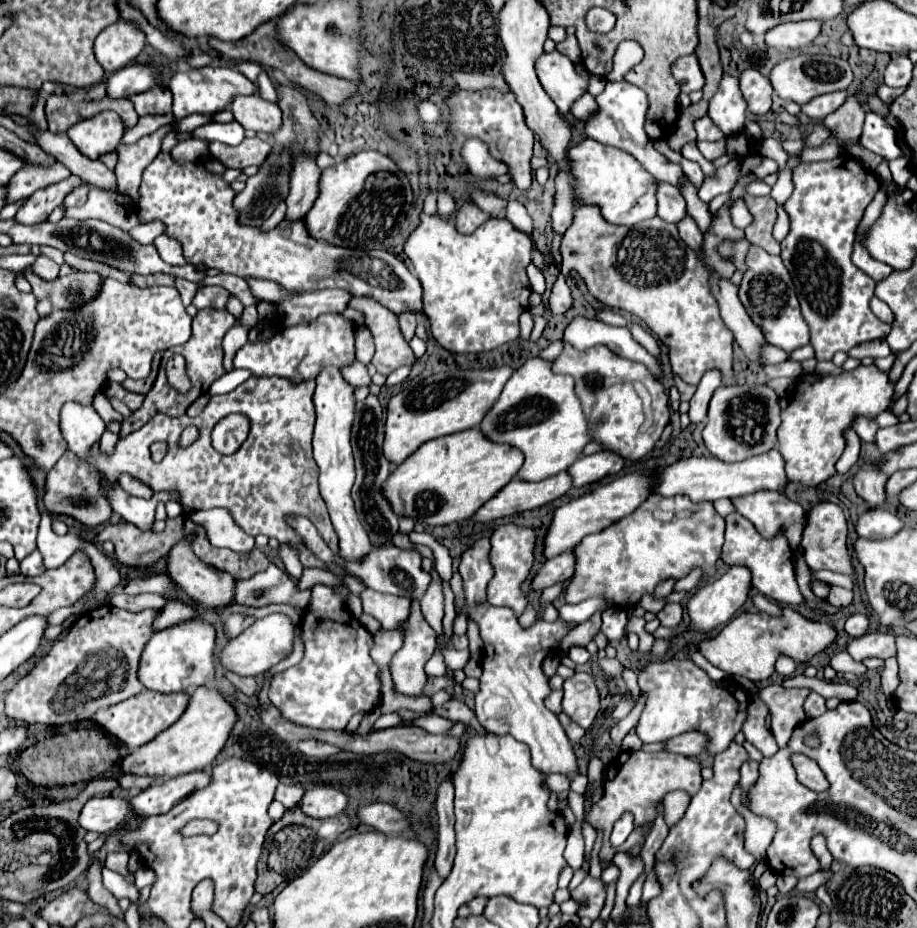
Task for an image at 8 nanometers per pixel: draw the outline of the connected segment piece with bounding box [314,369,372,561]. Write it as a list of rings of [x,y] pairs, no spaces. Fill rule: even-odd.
[[[322,369],[320,377],[316,377],[314,405],[316,405],[314,461],[320,469],[320,479],[318,479],[320,495],[328,505],[334,531],[340,539],[342,557],[348,561],[356,561],[356,559],[362,559],[372,549],[372,543],[368,539],[368,533],[364,533],[364,527],[360,525],[360,519],[350,495],[350,489],[354,485],[354,457],[352,457],[352,447],[350,447],[350,429],[356,417],[356,399],[354,399],[354,389],[344,381],[338,369]]]

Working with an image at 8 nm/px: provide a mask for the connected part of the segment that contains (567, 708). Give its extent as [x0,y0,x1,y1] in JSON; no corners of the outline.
[564,671,600,729]

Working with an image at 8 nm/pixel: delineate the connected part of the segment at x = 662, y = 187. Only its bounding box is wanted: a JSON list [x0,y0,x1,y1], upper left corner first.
[656,181,686,223]

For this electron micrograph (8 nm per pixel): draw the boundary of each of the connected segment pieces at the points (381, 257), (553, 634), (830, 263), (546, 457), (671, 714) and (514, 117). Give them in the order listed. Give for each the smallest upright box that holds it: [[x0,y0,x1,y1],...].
[[136,153,422,313],[458,539,578,781],[782,153,890,361],[480,357,592,481],[636,659,748,751],[446,89,534,190]]

